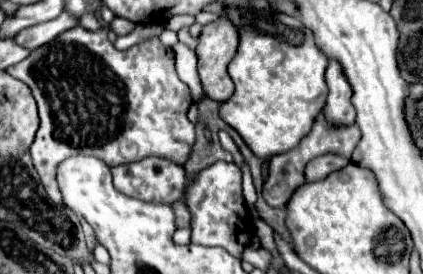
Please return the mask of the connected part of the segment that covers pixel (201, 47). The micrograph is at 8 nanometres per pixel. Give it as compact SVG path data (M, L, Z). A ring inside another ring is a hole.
M218 18L206 24L198 40L198 76L202 80L208 98L218 102L228 100L234 94L234 82L226 68L236 54L240 42L238 28L228 18Z

